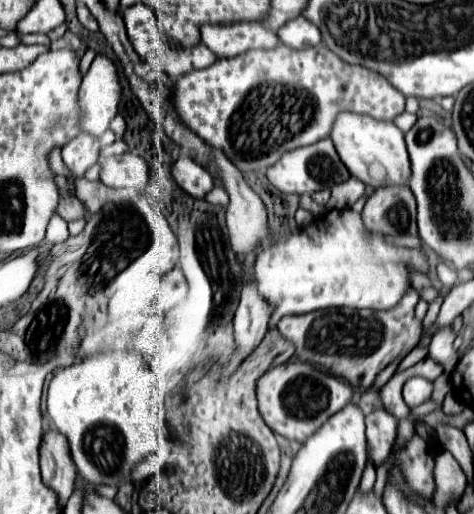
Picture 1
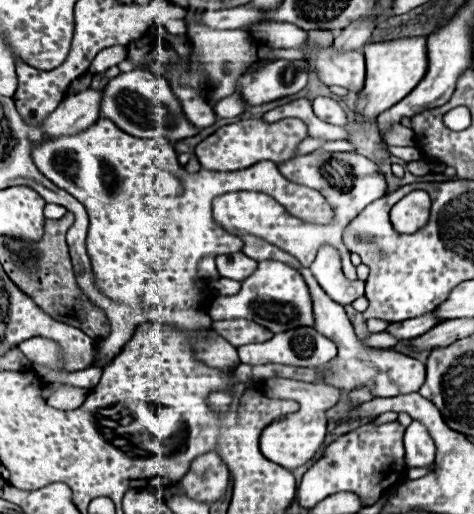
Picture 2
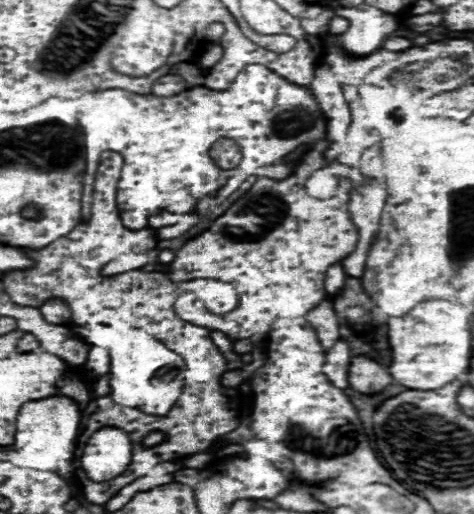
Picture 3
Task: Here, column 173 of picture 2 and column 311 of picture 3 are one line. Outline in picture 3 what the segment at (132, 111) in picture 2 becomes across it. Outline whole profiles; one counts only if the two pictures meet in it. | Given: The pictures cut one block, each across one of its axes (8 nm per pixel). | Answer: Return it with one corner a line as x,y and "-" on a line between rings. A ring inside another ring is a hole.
250,64
244,68
236,80
232,82
232,88
224,92
212,92
208,88
196,86
184,92
182,102
166,102
158,96
142,96
120,88
110,88
102,92
92,92
86,100
88,110
84,110
84,122
80,122
82,132
86,134
86,176
84,186
92,186
98,156
104,150
114,150
124,156
124,168
122,178
118,184
118,206
122,212
122,222
128,230
142,230
144,218
148,218
146,210
160,210
160,192
166,190
172,182
182,182
186,188
190,188
192,196
202,198
206,194
216,192
220,186
228,182
232,176
232,170
222,170
214,164
214,160
208,156
208,150
214,142
220,138
232,138
242,148
252,150
252,160
258,164
266,160
266,146
268,146
268,164
274,164
294,152
302,144
310,144
314,140
326,138
328,118
324,116
320,104
316,102
314,94
310,94
308,88
292,84
284,80
282,76
276,76
270,68
264,68
262,64

